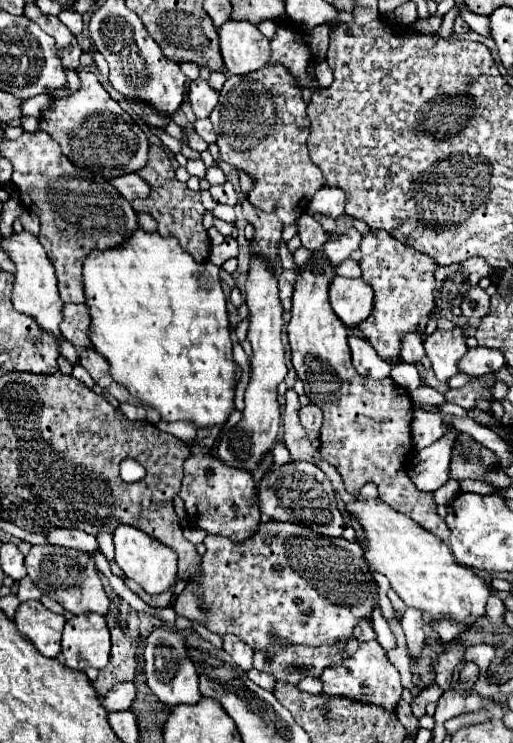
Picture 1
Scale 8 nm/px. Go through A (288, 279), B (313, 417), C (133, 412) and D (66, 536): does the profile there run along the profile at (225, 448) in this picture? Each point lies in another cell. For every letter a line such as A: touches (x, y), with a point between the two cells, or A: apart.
A: touches (279, 291)
B: apart
C: apart
D: apart

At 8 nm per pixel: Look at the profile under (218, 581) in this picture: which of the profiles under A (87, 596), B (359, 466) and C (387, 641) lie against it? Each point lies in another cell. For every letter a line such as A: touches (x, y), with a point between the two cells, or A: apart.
A: apart
B: apart
C: touches (372, 609)

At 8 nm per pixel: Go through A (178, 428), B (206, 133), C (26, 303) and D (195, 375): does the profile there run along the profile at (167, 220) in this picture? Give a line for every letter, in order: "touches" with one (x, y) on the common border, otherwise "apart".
A: apart
B: apart
C: apart
D: touches (181, 246)

